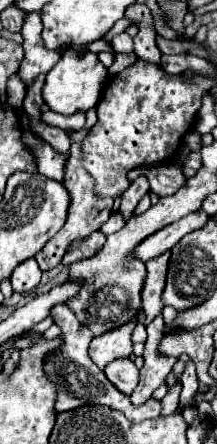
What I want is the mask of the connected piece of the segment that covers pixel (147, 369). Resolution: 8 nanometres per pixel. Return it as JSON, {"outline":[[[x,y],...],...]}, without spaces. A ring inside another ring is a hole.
{"outline":[[[157,314],[151,324],[147,324],[147,342],[145,342],[145,352],[143,352],[143,368],[139,370],[139,384],[137,388],[133,390],[133,394],[129,396],[131,398],[131,404],[135,406],[141,406],[145,404],[147,398],[151,398],[151,394],[165,382],[167,374],[171,372],[173,364],[175,364],[175,358],[169,358],[169,356],[159,356],[157,352],[157,346],[159,346],[159,328],[163,328],[163,316]]]}

